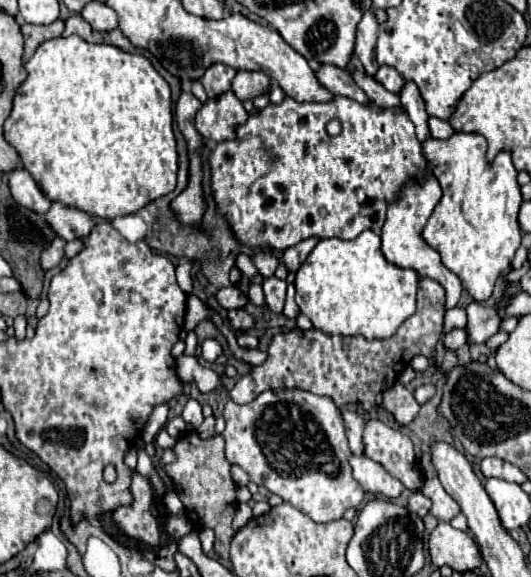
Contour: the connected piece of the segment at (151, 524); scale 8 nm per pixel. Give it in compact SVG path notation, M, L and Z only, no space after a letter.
M135 474L131 482L131 492L135 496L133 504L117 508L113 512L113 520L117 522L121 532L131 534L135 540L141 540L149 546L159 546L157 520L151 514L151 498L153 498L151 484L141 474Z

